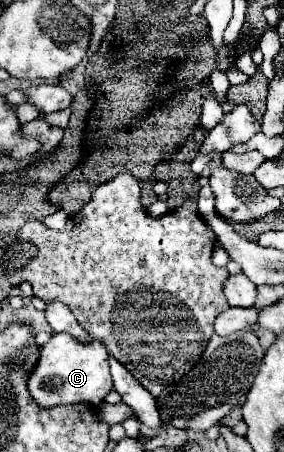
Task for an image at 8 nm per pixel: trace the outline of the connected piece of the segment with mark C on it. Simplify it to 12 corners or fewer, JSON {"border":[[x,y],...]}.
{"border":[[56,333],[30,375],[42,407],[100,405],[108,349]]}

